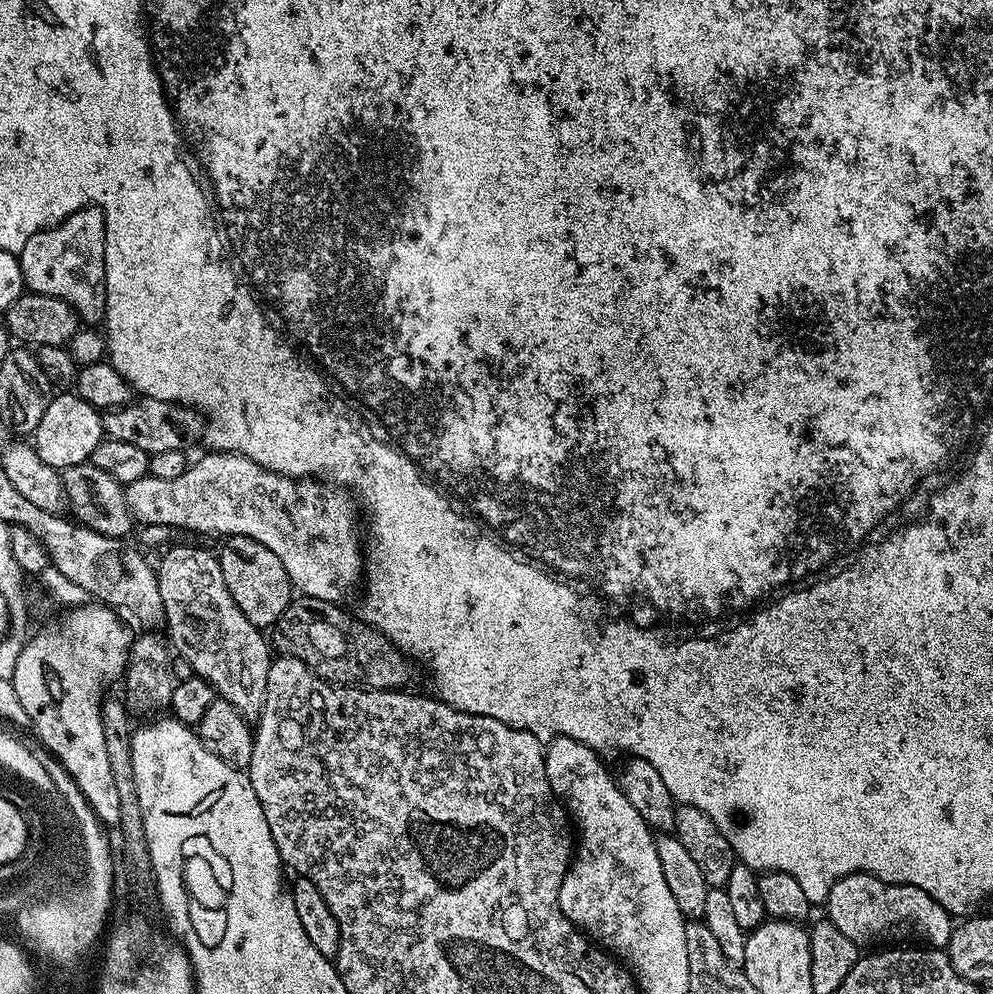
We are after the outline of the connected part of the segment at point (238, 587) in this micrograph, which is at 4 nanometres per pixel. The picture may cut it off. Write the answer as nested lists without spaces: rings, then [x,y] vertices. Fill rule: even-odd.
[[[230,536],[223,544],[224,549],[218,552],[218,559],[226,590],[230,590],[234,602],[238,602],[242,614],[246,614],[255,628],[271,629],[294,600],[292,580],[286,574],[286,566],[282,566],[274,550],[250,536]]]

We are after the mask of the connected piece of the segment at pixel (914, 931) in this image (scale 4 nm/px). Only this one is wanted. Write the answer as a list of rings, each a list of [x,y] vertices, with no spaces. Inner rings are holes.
[[[856,872],[853,876],[842,876],[840,881],[832,887],[832,893],[828,896],[826,901],[826,909],[828,908],[827,919],[834,926],[838,926],[838,930],[842,930],[842,934],[846,934],[846,938],[850,938],[850,942],[854,942],[857,946],[865,946],[864,944],[876,944],[872,946],[880,946],[883,940],[892,940],[888,942],[923,942],[925,945],[941,950],[947,949],[948,940],[952,937],[952,929],[954,927],[953,917],[947,912],[943,906],[934,898],[930,898],[930,894],[926,894],[926,890],[922,890],[918,886],[910,886],[909,884],[884,884],[880,876],[868,876],[866,882],[868,886],[862,886],[863,873]]]

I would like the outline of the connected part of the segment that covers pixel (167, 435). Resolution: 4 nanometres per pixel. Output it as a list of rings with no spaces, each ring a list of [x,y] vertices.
[[[162,399],[140,403],[144,404],[120,402],[109,407],[100,417],[104,436],[109,440],[130,442],[130,446],[138,446],[138,450],[151,454],[162,450],[188,450],[204,432],[205,421],[187,406],[177,406]]]

